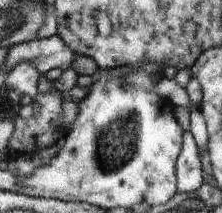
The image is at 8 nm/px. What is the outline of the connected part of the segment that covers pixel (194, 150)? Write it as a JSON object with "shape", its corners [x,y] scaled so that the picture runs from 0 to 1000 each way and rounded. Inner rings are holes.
{"shape":[[[842,615],[824,709],[797,756],[802,906],[869,906],[923,859],[896,709],[869,629]]]}

